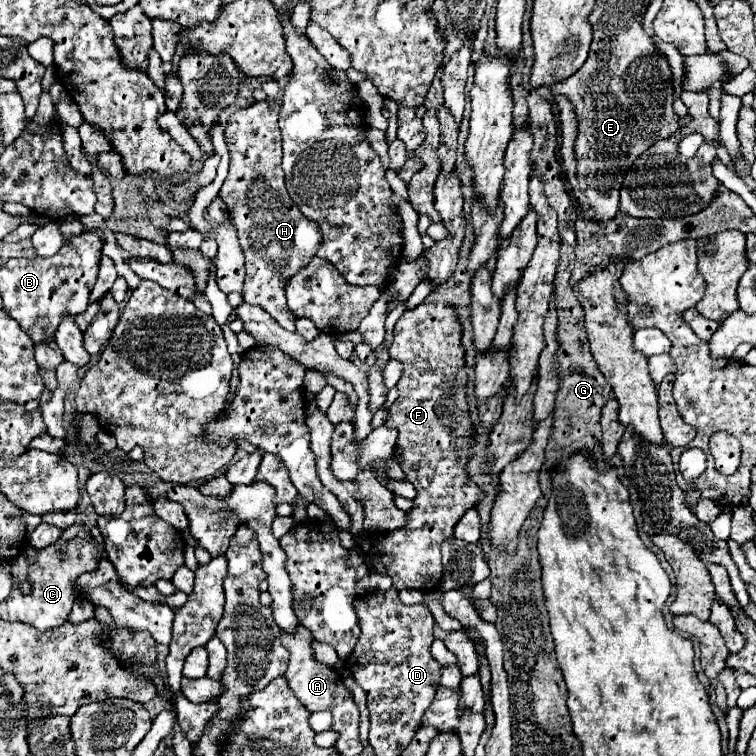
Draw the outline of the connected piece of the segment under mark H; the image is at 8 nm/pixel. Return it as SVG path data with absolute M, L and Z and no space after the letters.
M263 100L231 114L225 128L231 168L219 190L219 198L227 204L229 218L237 226L239 242L247 260L243 288L245 302L261 306L285 330L295 332L295 316L287 308L285 286L299 268L305 268L317 256L323 236L319 226L313 220L307 220L287 194L285 172L281 168L281 132L277 126L277 112L277 102Z

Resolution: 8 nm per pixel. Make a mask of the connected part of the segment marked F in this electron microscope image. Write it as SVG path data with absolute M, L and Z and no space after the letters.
M419 304L411 310L407 310L395 324L395 338L389 348L391 358L401 360L405 364L403 376L397 384L399 398L391 406L391 416L385 422L389 428L399 430L397 446L403 452L401 468L407 468L407 480L417 488L415 508L407 512L407 528L387 532L387 534L369 534L361 540L361 550L365 554L377 556L387 566L387 574L393 578L393 588L417 588L417 590L433 590L439 588L441 576L443 576L443 564L441 564L441 542L453 536L455 524L461 520L461 516L477 506L485 492L469 480L469 474L465 470L467 458L471 458L469 444L473 440L473 422L469 418L469 406L467 406L467 372L465 372L465 348L461 344L461 320L451 308L451 304Z

